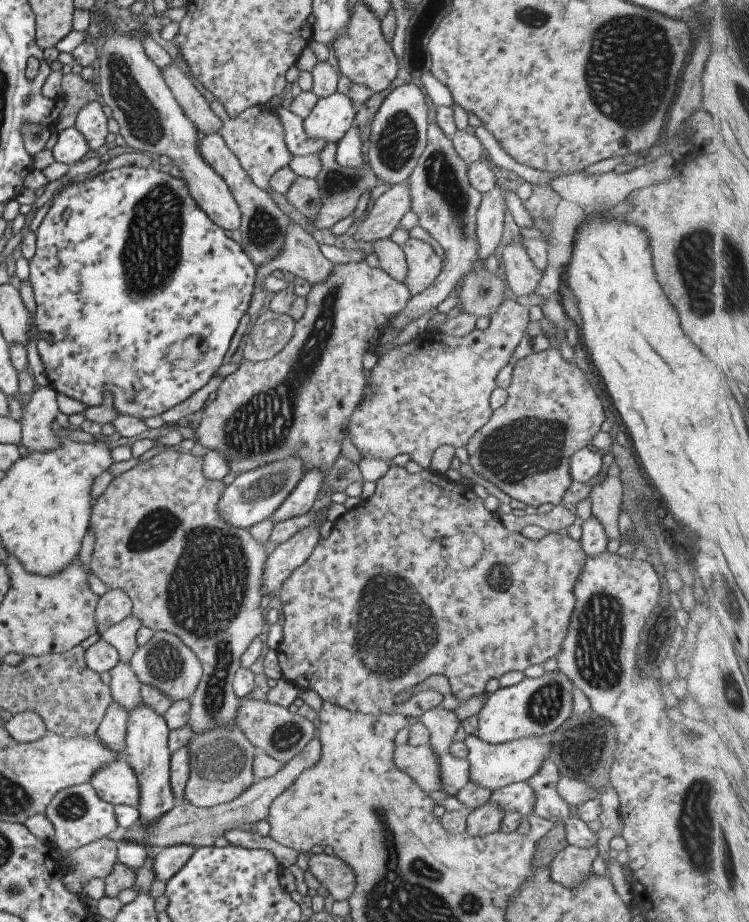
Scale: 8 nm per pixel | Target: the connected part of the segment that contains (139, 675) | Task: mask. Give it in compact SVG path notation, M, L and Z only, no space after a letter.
M153 631L149 641L143 647L137 647L128 662L140 684L144 683L153 686L162 694L165 694L170 702L181 701L182 699L189 700L202 678L202 669L195 654L188 647L185 647L185 644L182 644L182 641L178 640L177 636L166 631Z

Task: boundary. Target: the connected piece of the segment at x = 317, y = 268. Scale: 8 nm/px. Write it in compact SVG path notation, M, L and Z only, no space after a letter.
M289 222L284 232L284 238L282 239L282 248L278 251L278 254L273 256L268 262L259 264L256 267L255 282L253 284L253 292L250 298L250 302L245 313L251 317L255 315L262 307L264 297L266 297L267 290L264 288L264 279L275 270L287 271L295 277L306 280L309 285L315 285L320 281L325 281L328 278L329 272L332 270L333 264L328 262L321 254L318 248L317 242L313 240L313 236L303 230L303 226L295 224L295 222Z

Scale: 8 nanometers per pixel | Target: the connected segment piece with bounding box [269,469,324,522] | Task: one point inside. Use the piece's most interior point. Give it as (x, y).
(300, 500)

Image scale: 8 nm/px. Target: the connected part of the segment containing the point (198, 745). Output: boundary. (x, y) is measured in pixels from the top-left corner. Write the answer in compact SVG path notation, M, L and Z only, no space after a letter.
M228 725L193 735L187 746L189 777L184 787L182 802L204 808L221 805L230 802L255 782L252 761L256 751L236 726Z

